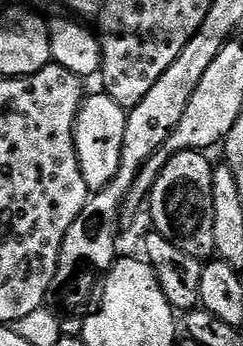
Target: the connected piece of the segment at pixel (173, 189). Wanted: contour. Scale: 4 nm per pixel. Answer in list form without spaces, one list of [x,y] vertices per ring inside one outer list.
[[[185,150],[176,156],[172,156],[168,160],[168,164],[164,164],[156,184],[150,190],[148,199],[148,209],[151,214],[153,229],[160,236],[172,240],[172,244],[176,244],[176,248],[180,248],[180,252],[188,252],[188,256],[199,260],[213,259],[215,257],[214,249],[216,248],[216,236],[212,232],[212,224],[214,223],[212,220],[214,166],[206,157],[205,153],[196,150]]]

